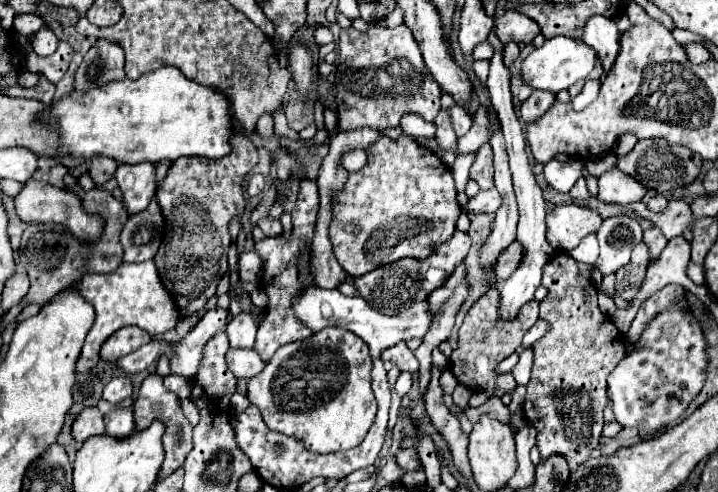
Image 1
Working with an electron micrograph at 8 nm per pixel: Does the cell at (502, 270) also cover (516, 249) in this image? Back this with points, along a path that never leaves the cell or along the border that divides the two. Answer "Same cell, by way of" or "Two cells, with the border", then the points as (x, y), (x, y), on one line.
Same cell, by way of (514, 261)

